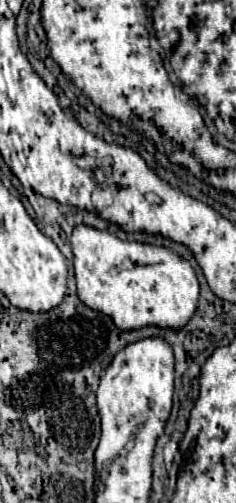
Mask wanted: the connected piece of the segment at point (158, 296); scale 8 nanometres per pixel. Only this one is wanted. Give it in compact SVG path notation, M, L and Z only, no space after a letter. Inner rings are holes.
M87 224L73 228L71 250L75 254L73 266L79 298L89 308L111 316L119 328L133 330L147 324L181 328L193 316L199 280L193 266L177 252L149 242L125 242L107 230ZM127 260L131 264L123 266Z

